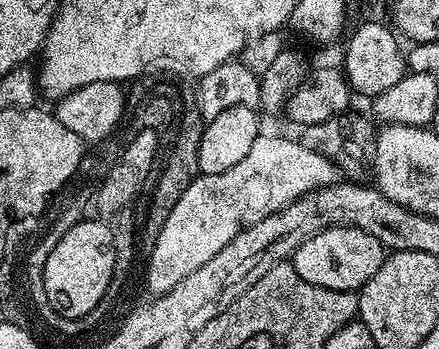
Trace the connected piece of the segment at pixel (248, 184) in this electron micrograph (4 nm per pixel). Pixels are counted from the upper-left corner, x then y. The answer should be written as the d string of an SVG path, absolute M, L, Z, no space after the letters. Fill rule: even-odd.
M259 134L256 142L252 142L252 150L232 170L224 170L224 174L199 174L165 213L166 221L154 240L150 265L146 268L147 290L155 297L163 296L180 278L188 278L192 270L200 270L212 254L220 254L245 225L260 222L304 194L335 183L339 176L331 160L316 154L316 150L308 150L301 139Z

